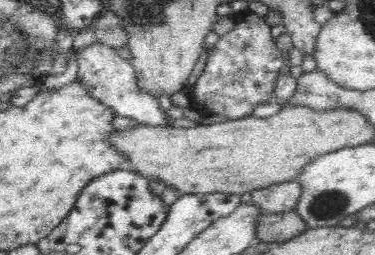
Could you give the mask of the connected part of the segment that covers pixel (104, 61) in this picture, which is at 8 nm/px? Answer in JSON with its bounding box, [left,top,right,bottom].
[75,41,170,126]

